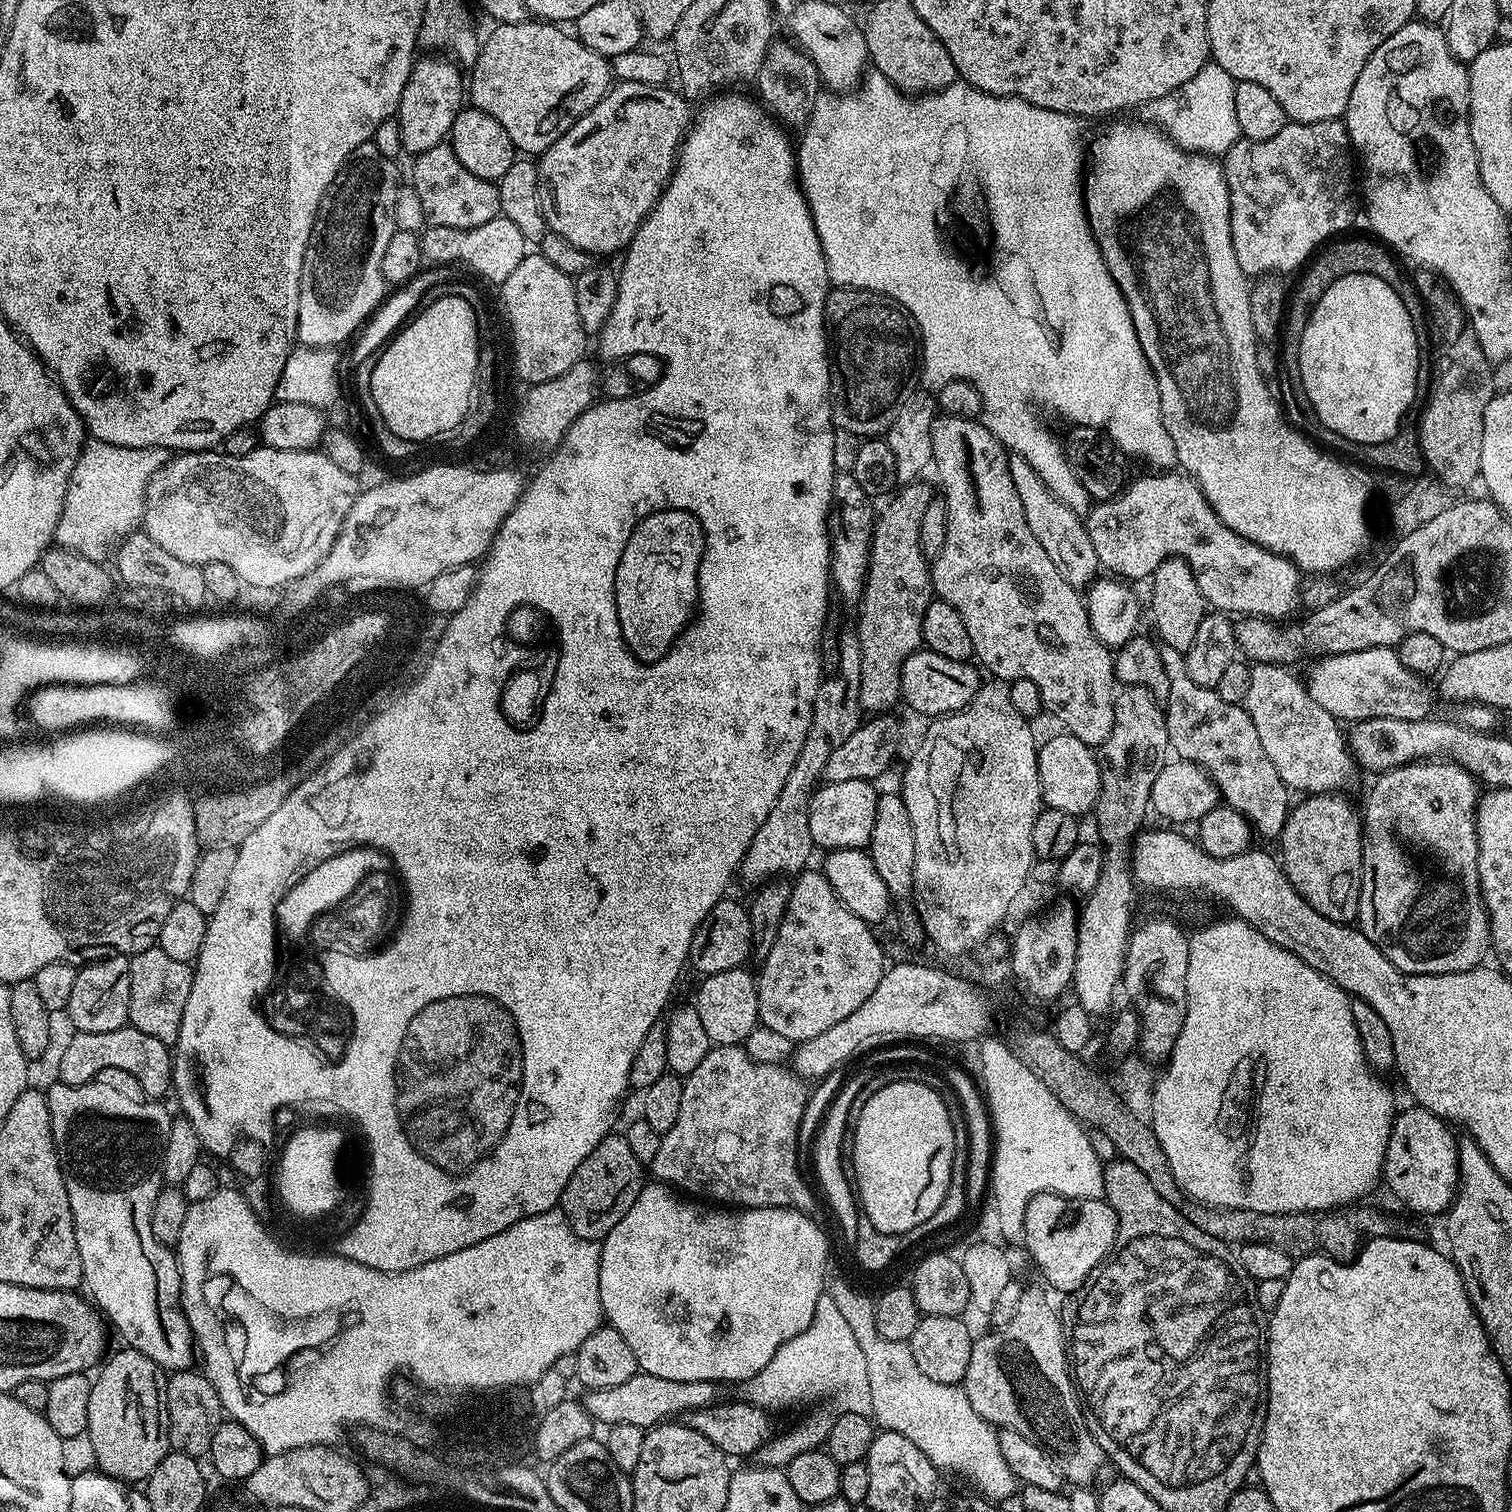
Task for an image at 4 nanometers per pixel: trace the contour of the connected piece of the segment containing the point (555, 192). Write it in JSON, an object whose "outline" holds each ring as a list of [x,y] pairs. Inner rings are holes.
{"outline":[[[624,80],[613,83],[612,87],[608,89],[608,93],[589,112],[582,114],[582,118],[578,118],[578,122],[574,122],[574,126],[570,126],[570,130],[566,130],[566,134],[562,134],[562,138],[558,138],[558,142],[554,142],[554,146],[550,146],[544,152],[539,153],[536,164],[538,170],[538,202],[544,220],[548,224],[549,232],[566,238],[566,242],[570,242],[570,246],[578,246],[578,250],[586,250],[588,255],[593,258],[608,256],[611,252],[620,254],[627,249],[628,243],[640,229],[640,224],[650,214],[650,210],[663,194],[664,188],[676,167],[680,145],[684,143],[684,138],[694,123],[694,112],[688,109],[690,107],[689,101],[679,91],[673,90],[671,92],[669,88],[663,84],[647,85],[646,82]]]}

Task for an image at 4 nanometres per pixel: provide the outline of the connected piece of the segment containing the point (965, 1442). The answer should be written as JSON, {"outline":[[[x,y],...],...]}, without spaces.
{"outline":[[[836,1284],[833,1288],[831,1285],[830,1295],[838,1304],[838,1310],[842,1310],[850,1330],[854,1330],[854,1338],[858,1338],[858,1346],[862,1346],[866,1358],[871,1419],[885,1432],[897,1432],[902,1438],[910,1438],[910,1442],[914,1442],[936,1468],[965,1476],[976,1487],[973,1489],[989,1501],[1001,1502],[1012,1491],[1015,1493],[1018,1481],[1006,1464],[1006,1458],[1002,1458],[997,1431],[980,1417],[974,1406],[970,1406],[970,1398],[966,1398],[963,1387],[930,1382],[930,1378],[918,1370],[918,1362],[914,1362],[908,1341],[882,1338],[874,1326],[876,1305],[871,1295],[863,1296],[848,1284]]]}

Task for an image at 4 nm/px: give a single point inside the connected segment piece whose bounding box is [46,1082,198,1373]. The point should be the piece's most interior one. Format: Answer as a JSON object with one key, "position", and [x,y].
{"position":[111,1150]}

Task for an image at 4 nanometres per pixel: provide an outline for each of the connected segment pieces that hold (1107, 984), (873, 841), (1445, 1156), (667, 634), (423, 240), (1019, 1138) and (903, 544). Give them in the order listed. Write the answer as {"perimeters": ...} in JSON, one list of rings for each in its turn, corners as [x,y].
{"perimeters":[[[[1130,684],[1121,687],[1116,694],[1114,706],[1114,718],[1116,725],[1110,730],[1110,738],[1106,738],[1104,744],[1099,745],[1098,759],[1100,761],[1100,798],[1096,802],[1094,817],[1100,827],[1099,839],[1103,844],[1104,861],[1102,870],[1098,874],[1098,882],[1087,893],[1088,900],[1079,909],[1077,923],[1077,957],[1074,961],[1074,972],[1071,991],[1076,991],[1075,1003],[1087,1010],[1089,1016],[1099,1018],[1104,1016],[1112,1008],[1112,999],[1116,996],[1116,988],[1121,987],[1124,978],[1124,963],[1126,962],[1126,950],[1128,940],[1132,937],[1134,919],[1132,920],[1132,903],[1136,896],[1132,893],[1134,881],[1132,879],[1132,865],[1129,860],[1130,845],[1134,837],[1141,831],[1140,823],[1144,815],[1149,815],[1152,803],[1152,787],[1154,778],[1164,769],[1164,765],[1170,760],[1170,745],[1168,743],[1168,731],[1166,730],[1166,718],[1161,704],[1156,701],[1154,694],[1146,690],[1146,686]]],[[[881,793],[878,808],[875,810],[874,830],[870,834],[870,842],[866,849],[872,857],[874,867],[878,870],[882,882],[886,882],[886,890],[892,895],[895,915],[900,915],[900,936],[908,944],[925,943],[924,928],[920,925],[920,917],[914,911],[912,903],[912,887],[914,886],[914,818],[906,810],[903,797],[899,794]]],[[[1419,1106],[1411,1107],[1405,1112],[1403,1109],[1392,1121],[1382,1180],[1388,1183],[1389,1190],[1406,1207],[1416,1212],[1425,1212],[1428,1216],[1435,1212],[1444,1214],[1452,1207],[1460,1183],[1456,1149],[1458,1140],[1455,1135],[1452,1137],[1453,1129],[1433,1112]]],[[[656,511],[640,520],[631,532],[615,572],[615,608],[624,641],[640,661],[652,663],[660,660],[691,623],[699,603],[697,576],[704,546],[704,528],[688,511]]],[[[496,217],[482,226],[472,227],[470,230],[457,230],[454,227],[434,227],[429,225],[423,229],[420,236],[420,249],[427,263],[436,266],[454,264],[458,260],[470,264],[471,268],[488,281],[503,285],[511,271],[518,266],[522,258],[528,254],[528,241],[522,238],[509,219]]],[[[993,1038],[979,1041],[980,1076],[983,1095],[994,1129],[994,1151],[991,1158],[990,1198],[993,1203],[1008,1204],[1012,1194],[1012,1178],[1026,1178],[1032,1172],[1030,1184],[1018,1180],[1020,1200],[1036,1190],[1036,1196],[1052,1192],[1070,1200],[1098,1200],[1104,1195],[1104,1164],[1087,1136],[1085,1125],[1072,1115],[1060,1099],[1037,1078],[1014,1054],[1011,1043]]],[[[924,483],[903,485],[887,501],[889,504],[885,506],[884,512],[882,508],[872,526],[868,577],[864,583],[864,596],[858,605],[858,635],[861,642],[860,707],[868,714],[888,714],[893,711],[892,707],[896,703],[901,703],[900,668],[906,658],[910,658],[910,654],[921,651],[924,643],[922,618],[926,614],[926,606],[930,606],[934,599],[930,564],[918,538],[926,506],[930,506],[934,499],[931,486]]]]}

